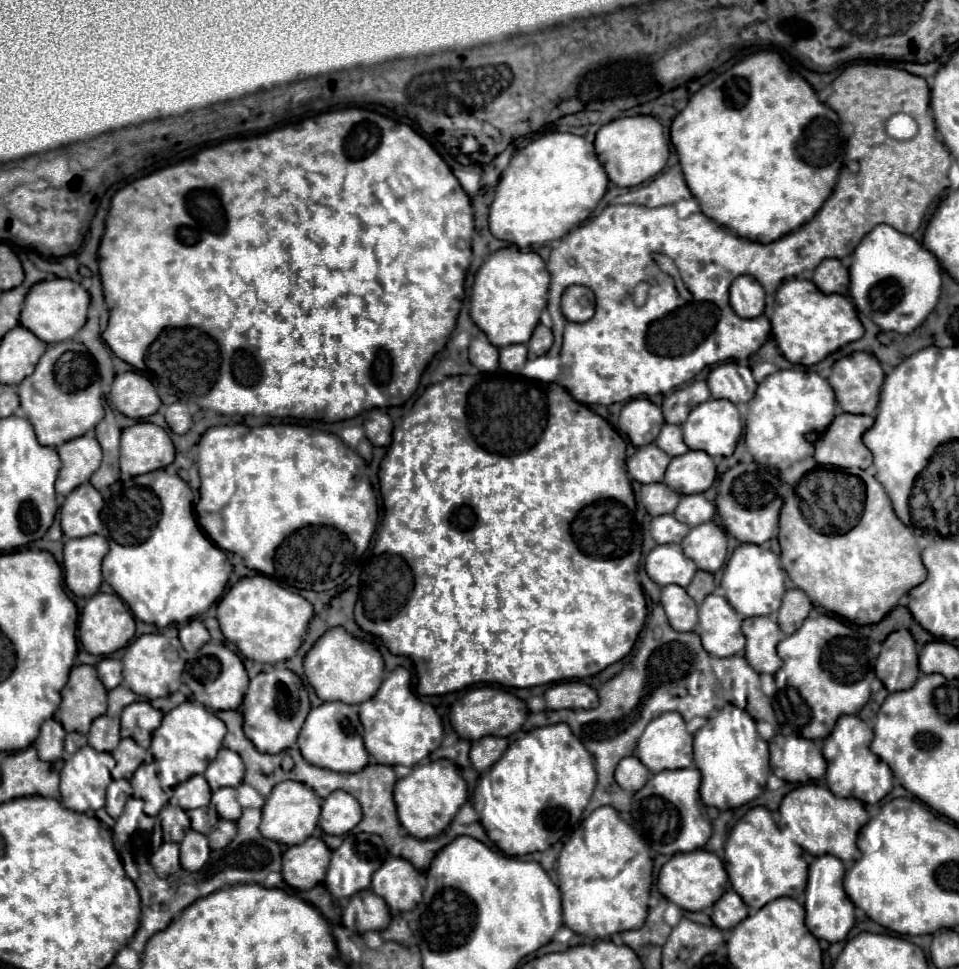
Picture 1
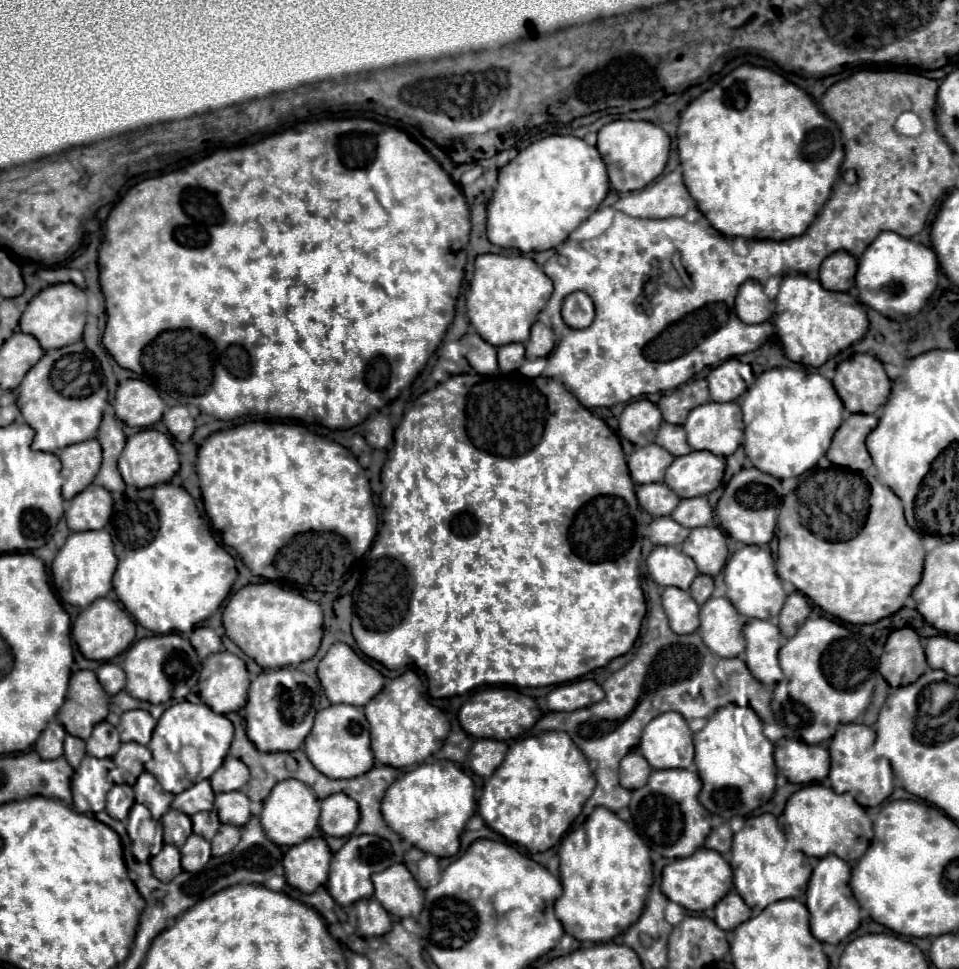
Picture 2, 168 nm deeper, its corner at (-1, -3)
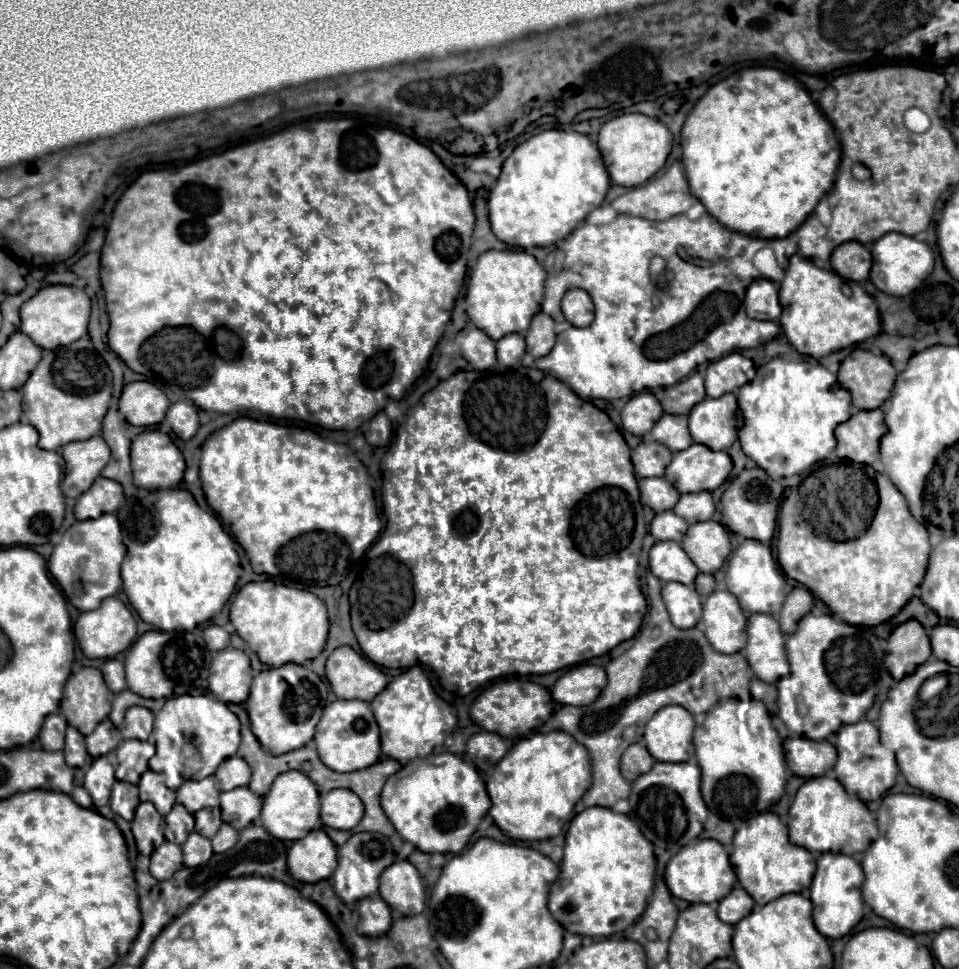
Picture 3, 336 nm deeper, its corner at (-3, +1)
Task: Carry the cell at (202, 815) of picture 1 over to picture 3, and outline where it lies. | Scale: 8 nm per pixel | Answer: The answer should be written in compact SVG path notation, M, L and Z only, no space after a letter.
M204 808L204 810L196 812L194 818L196 818L196 832L200 832L202 836L208 836L208 838L214 838L214 834L218 832L218 828L222 824L218 810L212 810L212 808Z

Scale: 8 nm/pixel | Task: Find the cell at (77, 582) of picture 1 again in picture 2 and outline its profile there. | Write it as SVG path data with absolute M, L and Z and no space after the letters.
M106 530L72 532L52 562L52 582L58 590L59 598L66 604L86 608L112 590L112 576L116 566L118 560L114 556L114 544Z

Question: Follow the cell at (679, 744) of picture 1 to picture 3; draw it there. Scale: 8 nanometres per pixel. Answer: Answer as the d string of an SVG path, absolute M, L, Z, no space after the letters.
M664 706L646 724L644 740L648 752L658 762L690 762L694 718L682 706Z

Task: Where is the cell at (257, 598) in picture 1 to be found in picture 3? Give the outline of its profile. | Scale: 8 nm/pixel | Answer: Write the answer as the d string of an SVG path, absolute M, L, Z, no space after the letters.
M274 580L242 586L230 604L230 622L248 648L258 654L260 662L274 668L288 662L304 664L306 660L314 660L328 636L326 604L312 592L276 584Z

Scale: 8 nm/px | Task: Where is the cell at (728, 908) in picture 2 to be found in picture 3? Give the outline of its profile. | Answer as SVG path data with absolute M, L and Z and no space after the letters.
M736 886L724 900L720 900L718 916L726 924L736 924L744 916L748 916L752 912L752 908L754 908L754 900L748 896L748 892L744 892L740 886Z

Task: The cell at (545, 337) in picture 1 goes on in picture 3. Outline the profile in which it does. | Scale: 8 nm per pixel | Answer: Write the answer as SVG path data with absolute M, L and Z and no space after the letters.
M538 312L532 318L532 324L524 336L526 336L526 352L528 354L532 354L534 358L546 356L552 350L552 344L556 340L554 320L548 314Z

